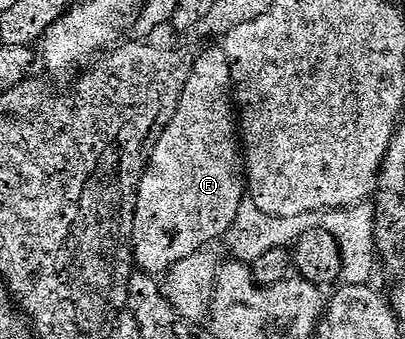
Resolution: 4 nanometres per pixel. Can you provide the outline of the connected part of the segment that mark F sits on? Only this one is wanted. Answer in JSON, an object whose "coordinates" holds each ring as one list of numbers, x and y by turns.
{"coordinates":[[211,45,208,51,200,53,191,63,189,81,185,81,185,89,181,93,181,101,177,105,177,113,173,121,161,133,161,137,153,144,147,161,147,170,143,172,143,180,137,193,137,209,135,210,135,220,133,221,133,233,129,240,130,246,135,246,135,263,140,272,152,277,162,276,171,267,177,265,182,258,189,257,195,250,214,244,214,239,222,240,227,231,237,221,238,211,241,209,242,201,245,198,245,160,241,154,241,132,236,126,237,108,233,102,233,92,231,90,231,70,229,69,229,57,225,57,222,46]]}

